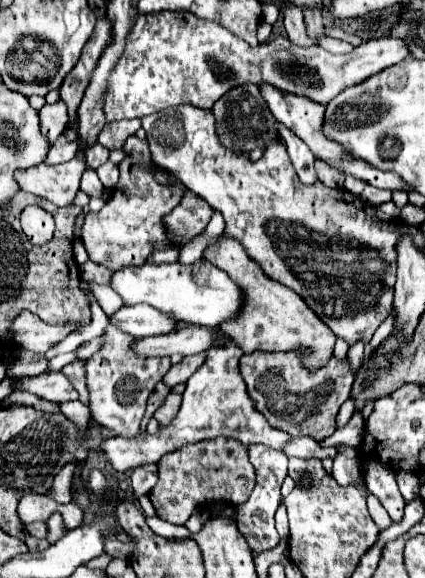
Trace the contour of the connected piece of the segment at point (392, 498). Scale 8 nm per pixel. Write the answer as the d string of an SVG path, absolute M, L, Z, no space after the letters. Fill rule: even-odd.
M370 461L364 465L366 469L366 485L368 489L380 499L382 507L388 511L392 523L400 523L404 517L404 507L406 501L402 499L396 479L394 479L394 471L378 461Z

